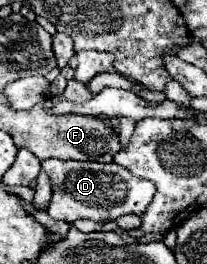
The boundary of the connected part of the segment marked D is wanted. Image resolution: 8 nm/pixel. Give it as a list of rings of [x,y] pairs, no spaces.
[[[48,159],[42,161],[42,171],[48,173],[52,181],[52,199],[48,207],[48,215],[52,219],[62,221],[76,221],[76,219],[92,219],[96,223],[108,219],[116,221],[122,215],[134,213],[142,215],[146,207],[150,205],[150,199],[154,197],[154,185],[150,181],[134,177],[124,167],[104,165],[104,163],[92,163],[92,161],[60,161],[60,159]]]

